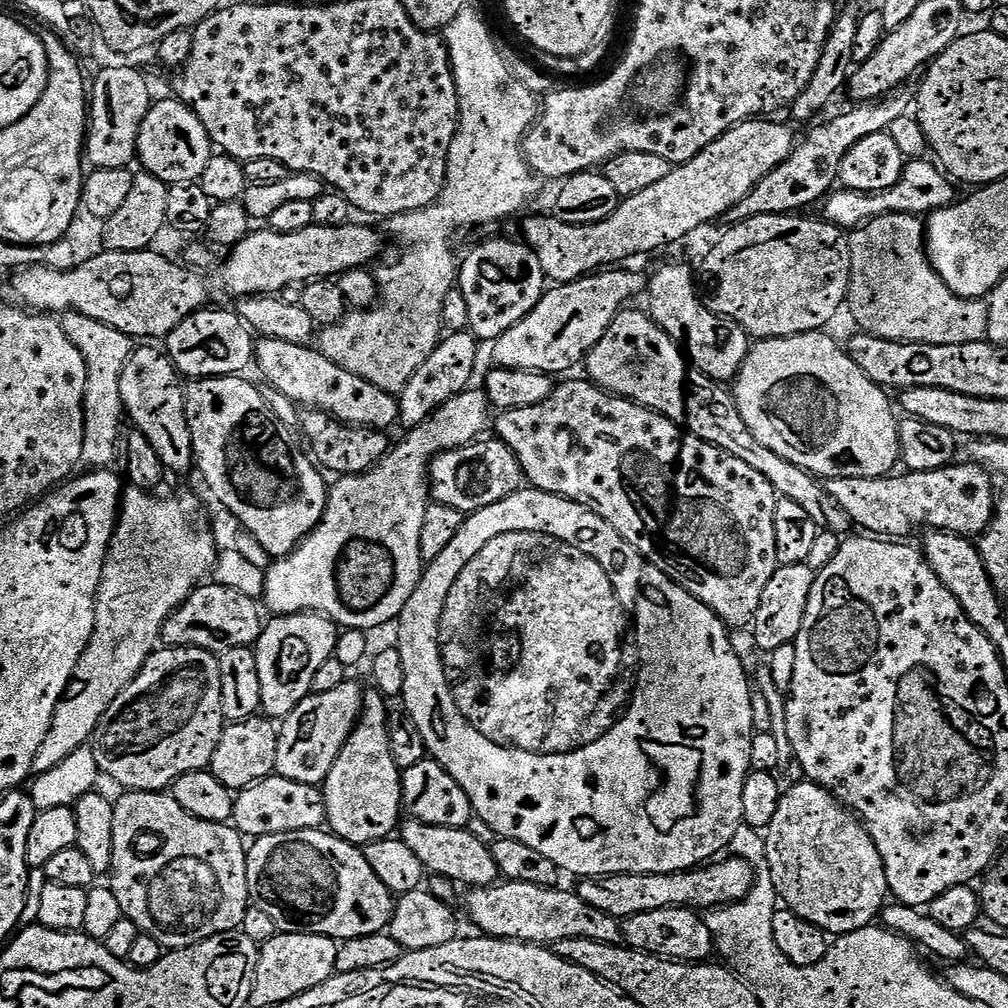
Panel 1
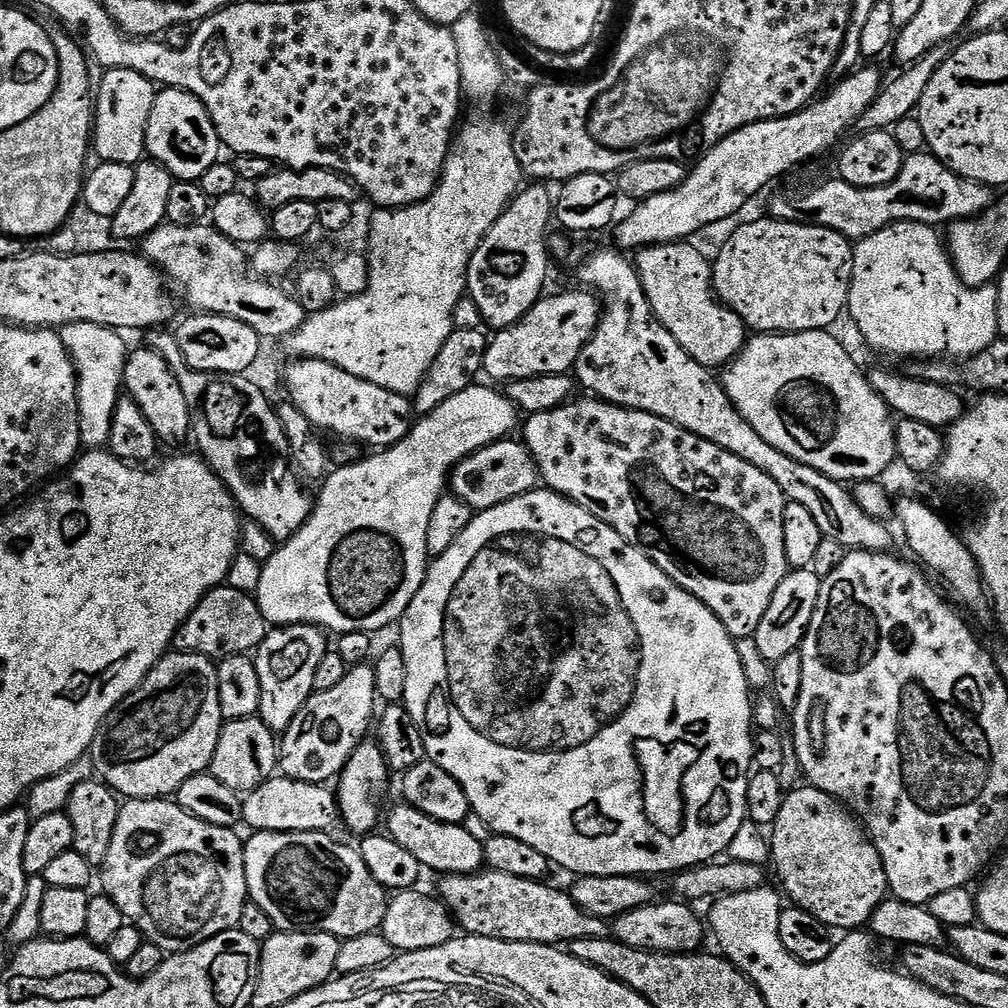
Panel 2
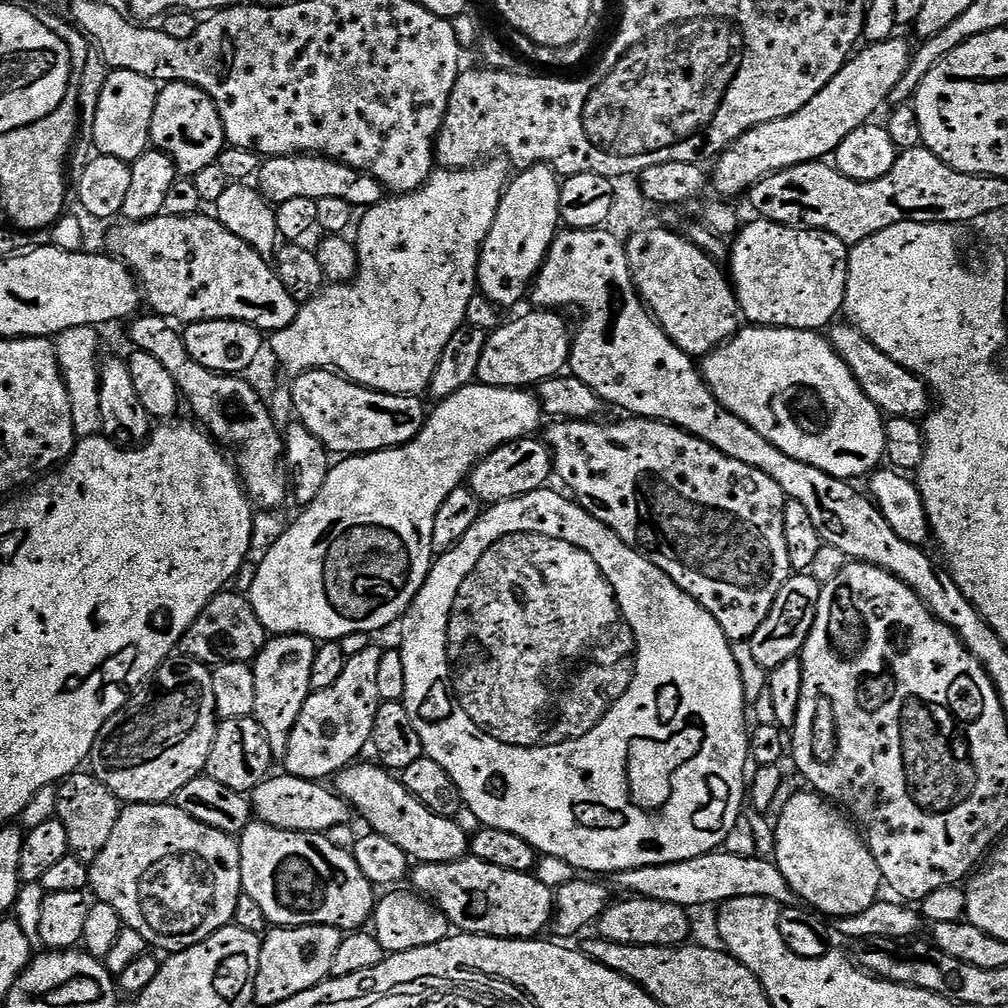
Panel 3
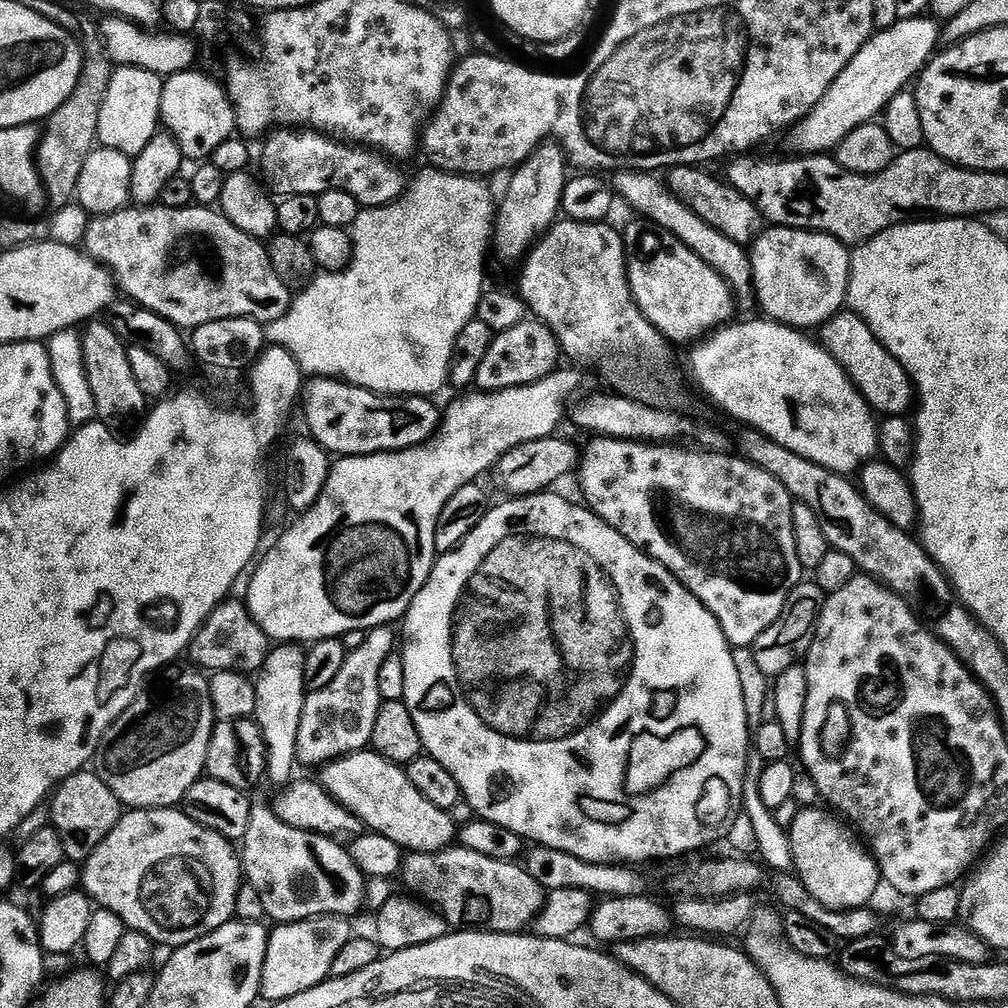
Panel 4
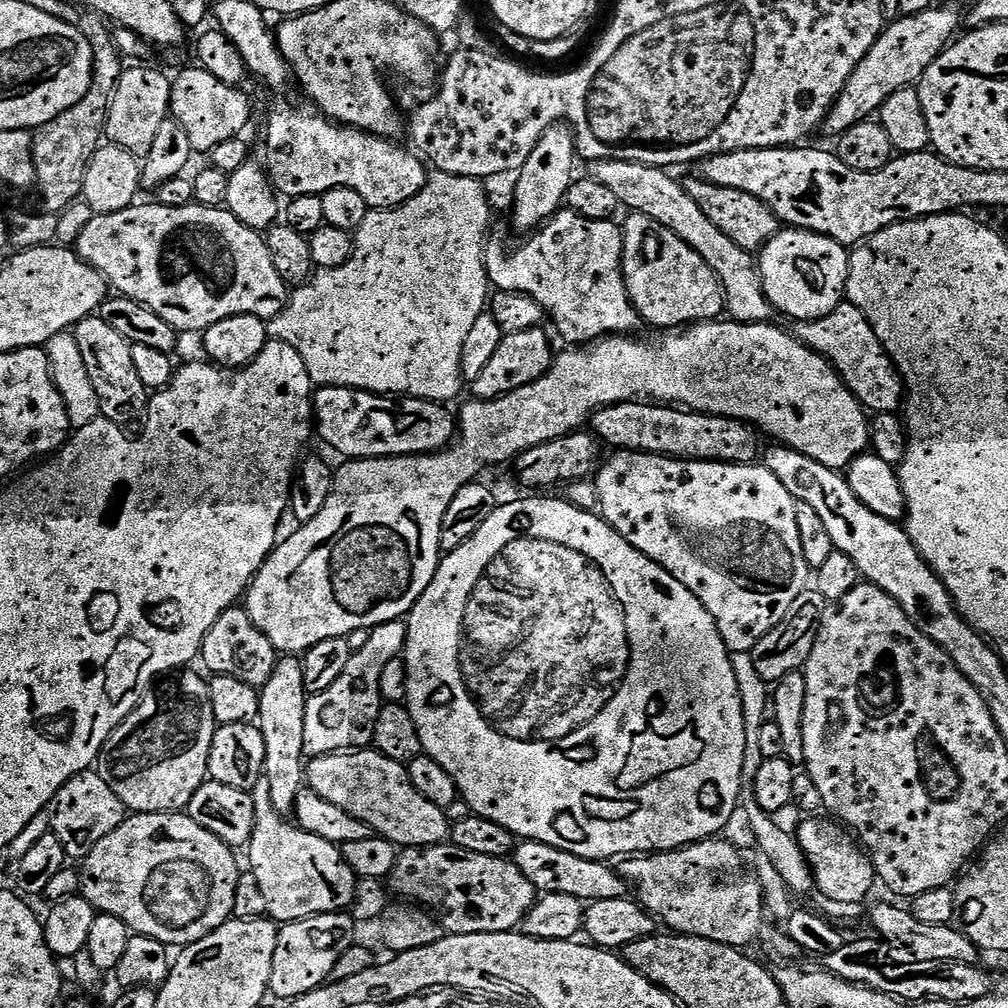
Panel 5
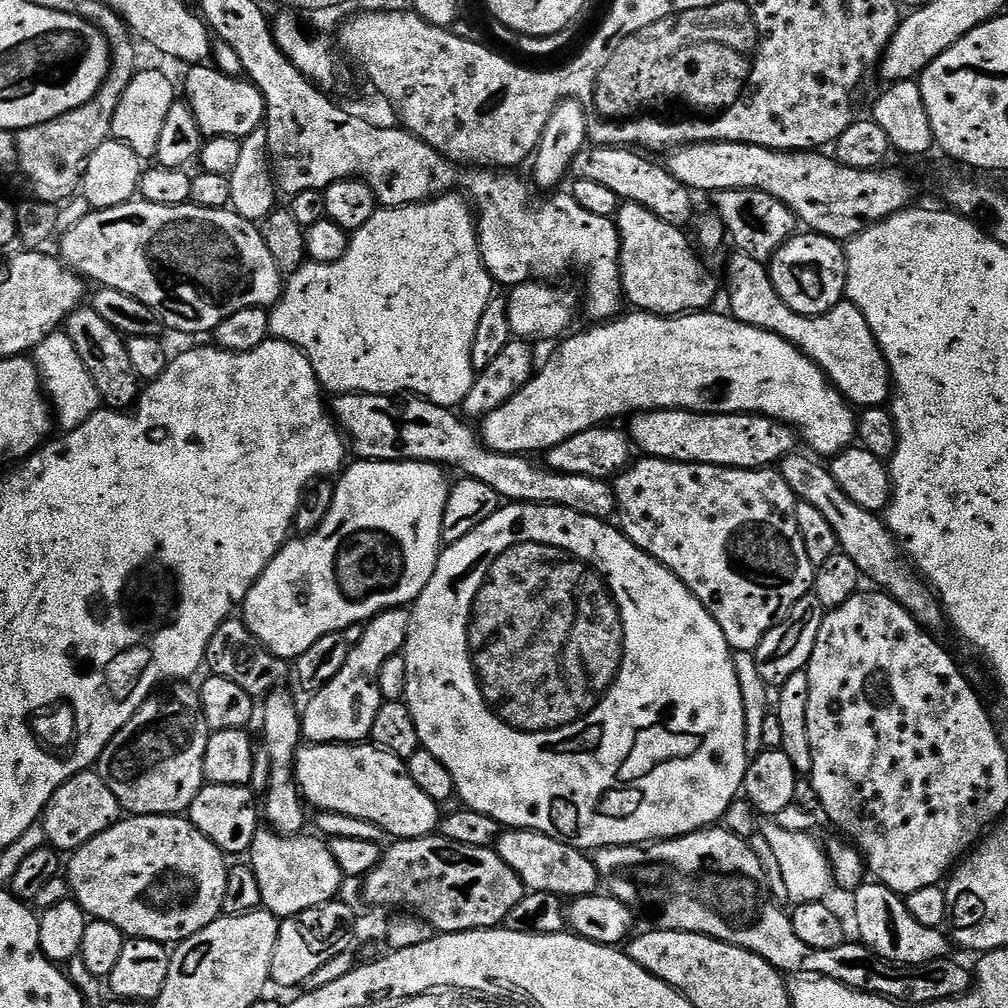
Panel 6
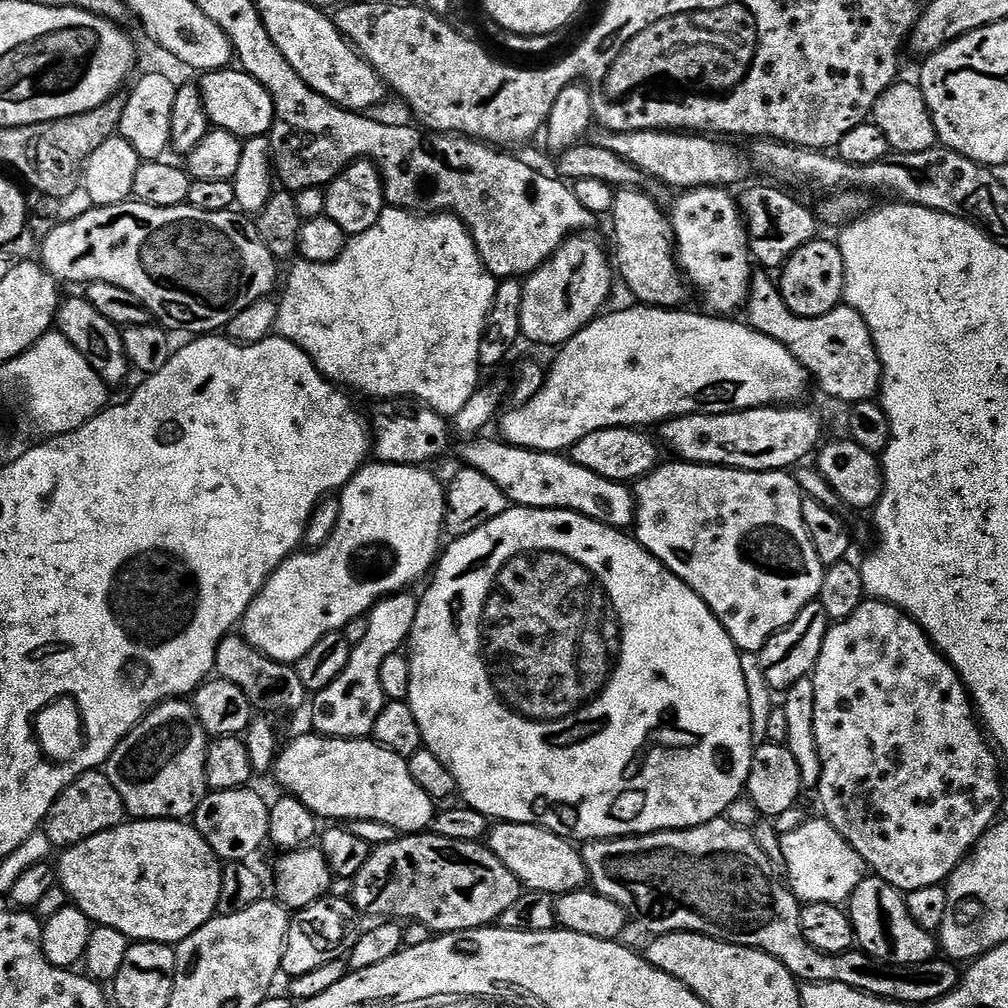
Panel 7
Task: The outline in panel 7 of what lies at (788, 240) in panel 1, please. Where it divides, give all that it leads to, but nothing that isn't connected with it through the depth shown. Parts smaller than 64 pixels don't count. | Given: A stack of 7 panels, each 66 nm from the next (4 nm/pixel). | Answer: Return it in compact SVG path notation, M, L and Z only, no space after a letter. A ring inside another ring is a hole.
M823 238L812 240L802 246L783 265L778 276L778 287L784 305L795 316L821 316L837 307L844 295L844 263L839 243Z

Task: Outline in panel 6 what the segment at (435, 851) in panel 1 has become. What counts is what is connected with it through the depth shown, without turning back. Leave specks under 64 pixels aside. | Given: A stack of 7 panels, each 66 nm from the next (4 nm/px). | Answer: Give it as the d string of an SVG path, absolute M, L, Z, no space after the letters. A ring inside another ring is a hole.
M371 742L309 743L297 752L294 767L301 797L320 812L337 812L350 818L362 818L396 840L431 836L440 827L441 805L435 804L426 798L426 794L422 794L422 790L418 790L414 778L408 776L407 763Z

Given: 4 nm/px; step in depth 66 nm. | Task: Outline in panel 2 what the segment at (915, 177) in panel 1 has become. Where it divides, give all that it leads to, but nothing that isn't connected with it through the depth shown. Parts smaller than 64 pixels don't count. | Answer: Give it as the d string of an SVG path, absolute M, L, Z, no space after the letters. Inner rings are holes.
M927 151L916 152L912 155L905 155L904 165L894 178L886 186L877 188L855 188L845 180L833 178L809 192L784 192L772 200L771 219L785 220L795 224L816 224L820 228L829 228L835 232L841 232L853 242L864 240L874 235L878 230L887 228L889 224L901 224L902 222L914 222L915 224L930 224L933 226L951 225L957 220L971 220L991 208L994 203L993 189L989 185L971 180L965 176L959 176L953 172L947 164L943 164L937 156L929 155Z

